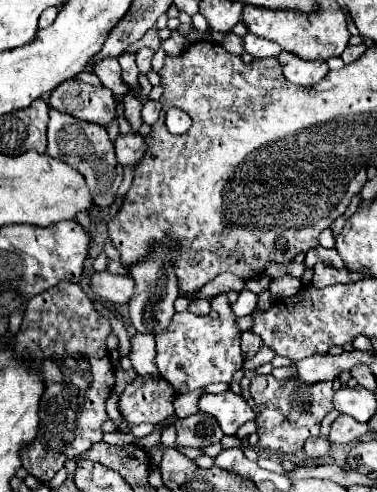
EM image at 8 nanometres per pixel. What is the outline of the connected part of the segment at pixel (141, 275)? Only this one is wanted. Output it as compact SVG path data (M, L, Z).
M155 247L153 255L145 259L145 263L133 265L129 269L131 277L135 279L135 293L129 299L129 317L137 333L149 333L149 335L159 335L169 329L169 323L175 315L173 301L179 297L179 287L177 287L177 277L173 275L171 259L167 255L167 249Z

